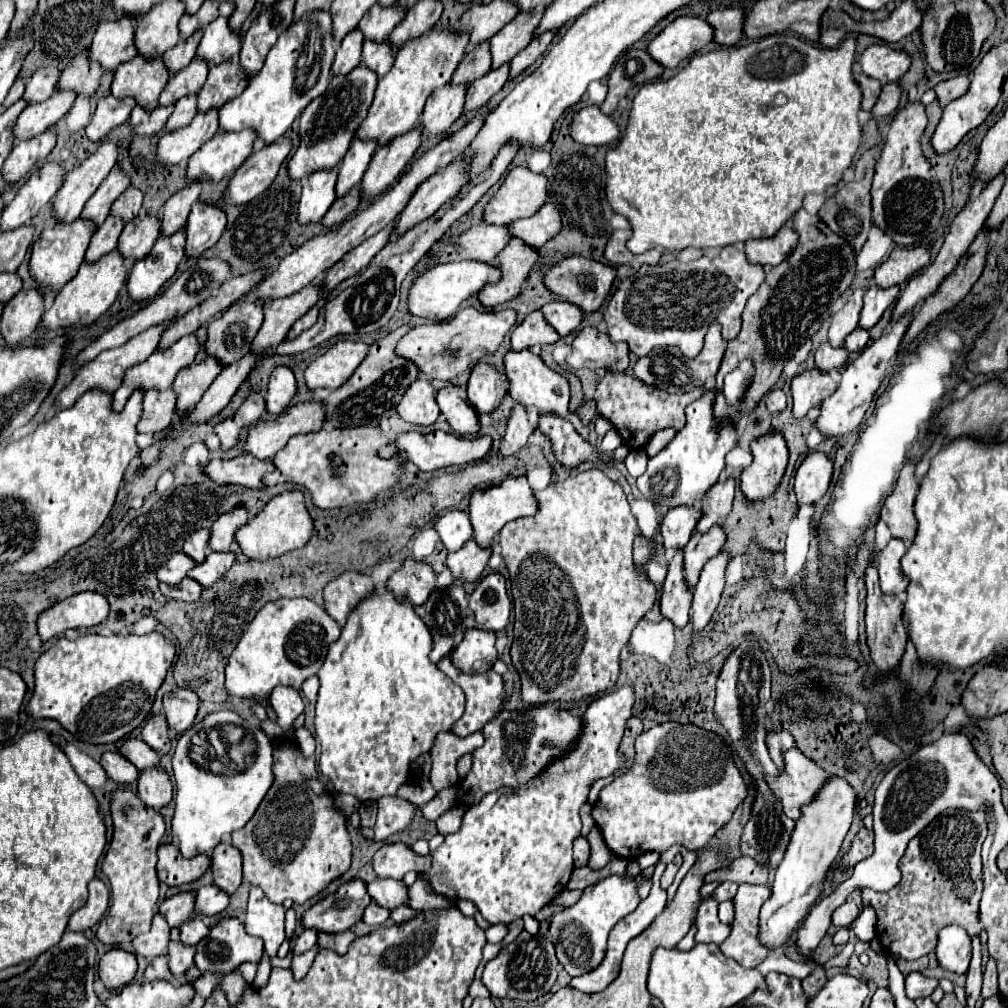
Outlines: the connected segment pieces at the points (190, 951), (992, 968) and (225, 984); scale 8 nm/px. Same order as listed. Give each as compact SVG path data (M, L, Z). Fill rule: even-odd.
M170 942L168 950L168 960L170 960L170 970L176 978L184 978L186 970L194 966L194 948L186 946L182 942Z
M990 958L984 970L984 984L982 984L982 998L992 998L998 994L998 982L996 982L996 964Z
M230 972L218 986L220 986L222 990L226 990L226 994L228 994L228 998L230 998L232 1002L238 1002L238 996L240 996L242 990L244 990L244 978L242 978L238 972Z

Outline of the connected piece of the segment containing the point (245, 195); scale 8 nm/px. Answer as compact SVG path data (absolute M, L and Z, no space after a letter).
M288 138L278 144L268 144L262 150L254 152L230 178L222 202L226 204L246 204L262 194L276 178L280 164L286 160L292 144Z

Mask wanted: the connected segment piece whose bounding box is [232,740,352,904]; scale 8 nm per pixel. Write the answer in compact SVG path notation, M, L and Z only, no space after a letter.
M274 740L272 770L276 780L250 822L242 830L232 832L232 844L242 852L244 878L252 886L262 888L276 904L282 904L286 898L294 904L304 904L350 870L352 842L346 830L346 818L334 808L332 796L316 796L306 786L302 774L318 776L314 758L304 758L296 746L288 744Z

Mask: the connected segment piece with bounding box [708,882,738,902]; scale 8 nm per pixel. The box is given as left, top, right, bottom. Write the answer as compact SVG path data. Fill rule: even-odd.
M724 882L724 884L720 884L720 886L714 890L714 894L708 896L708 898L716 898L716 900L720 900L720 902L732 900L734 894L736 894L736 888L738 888L738 886L732 884L732 882Z

